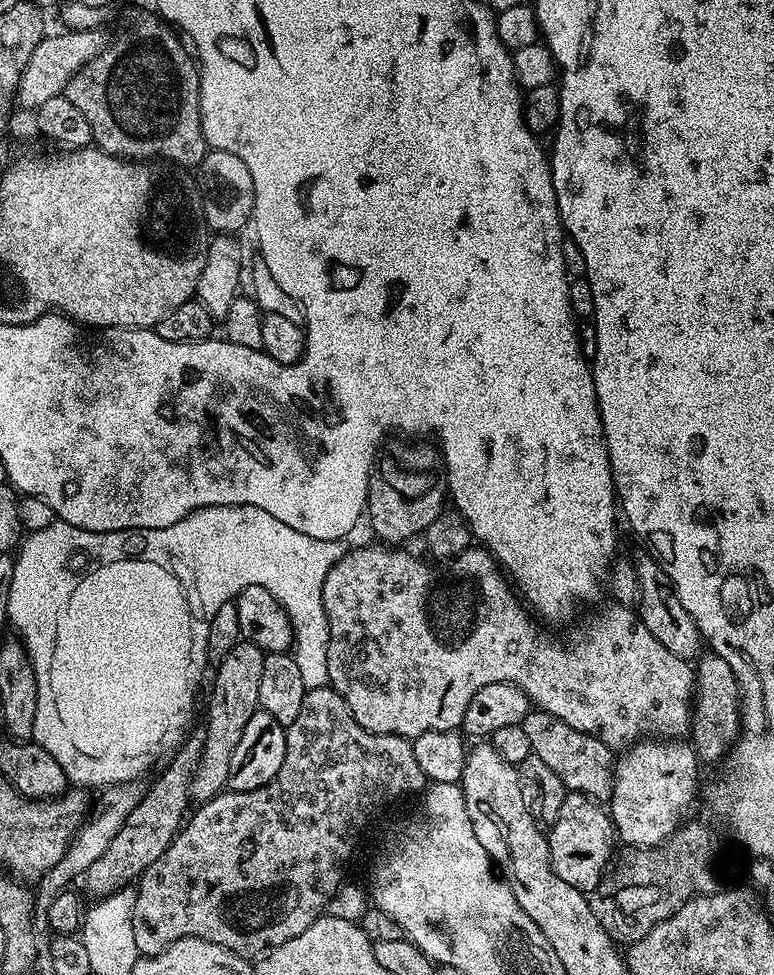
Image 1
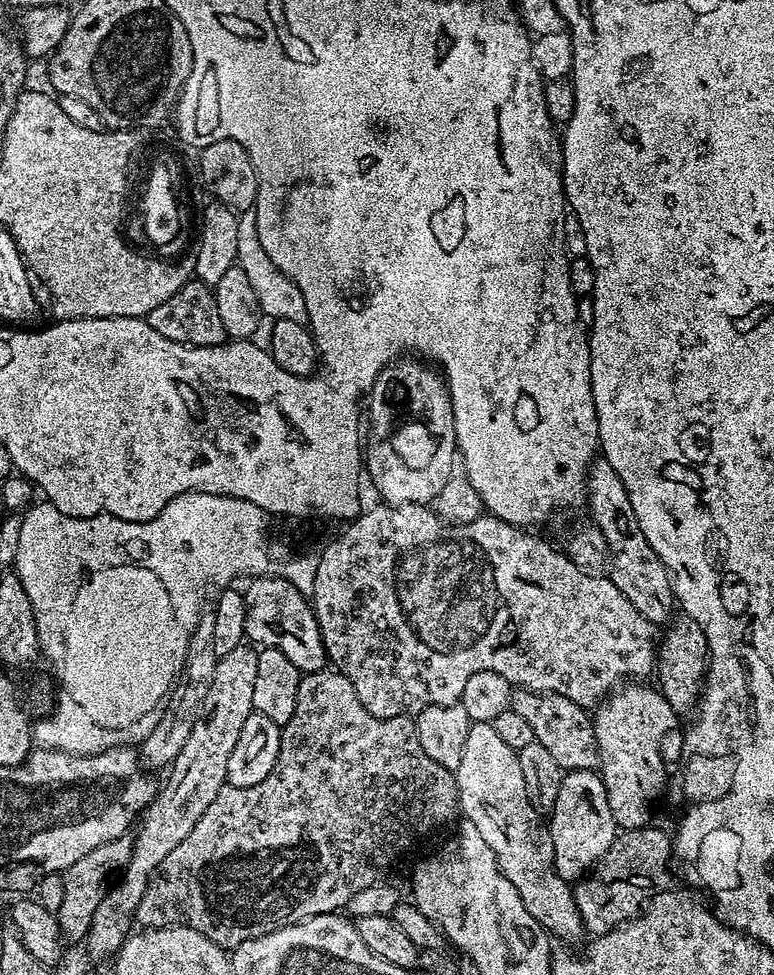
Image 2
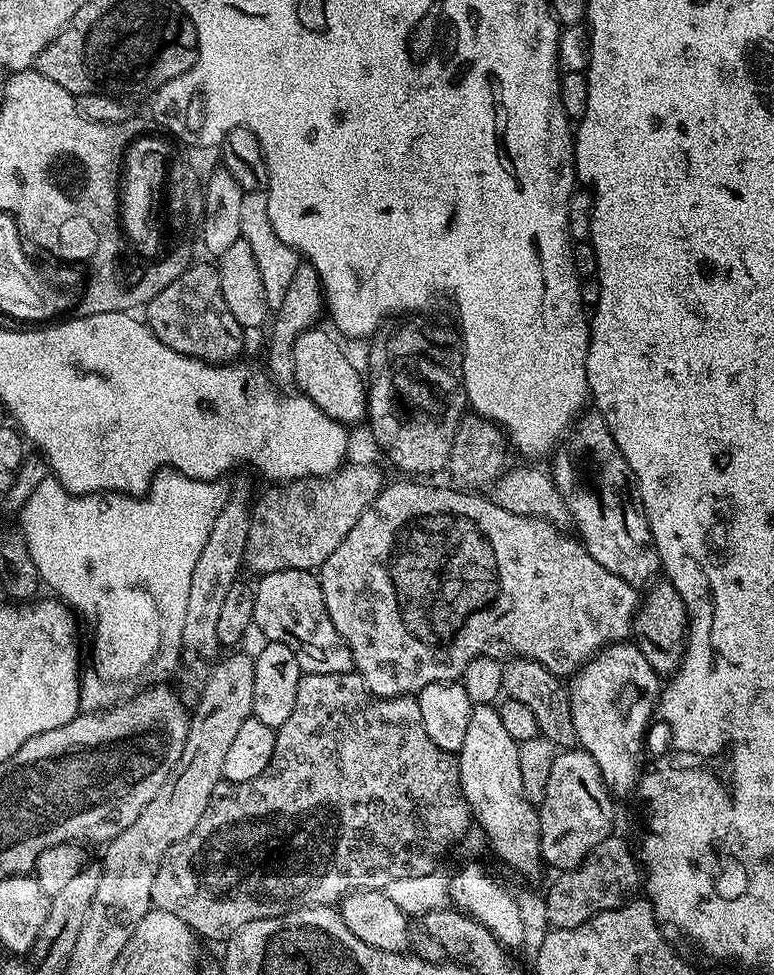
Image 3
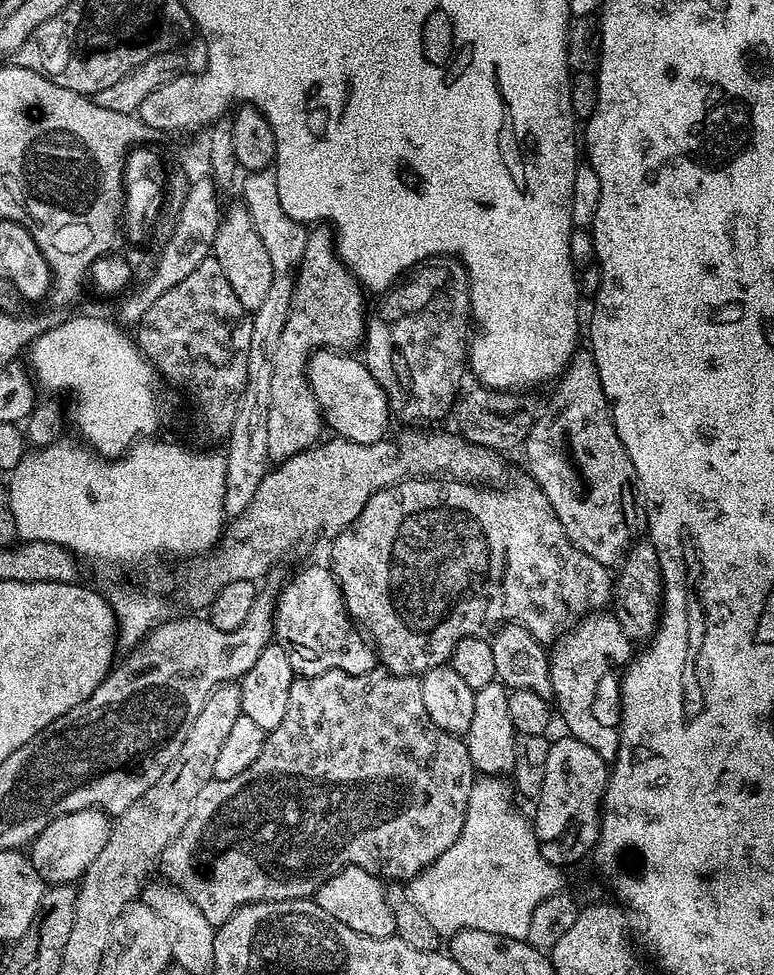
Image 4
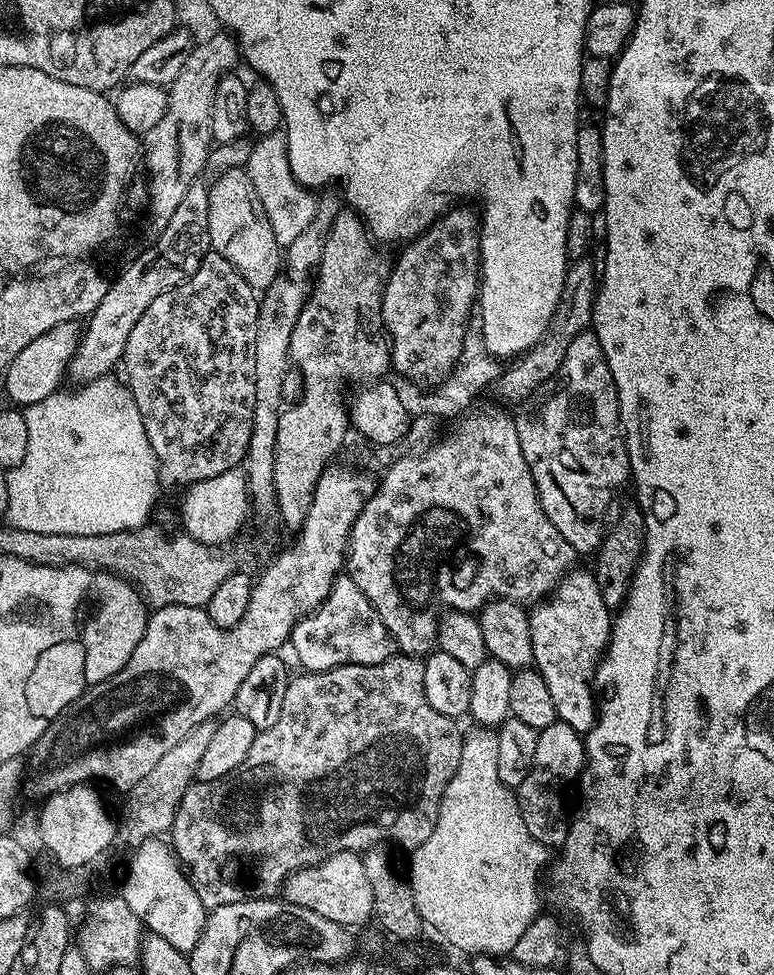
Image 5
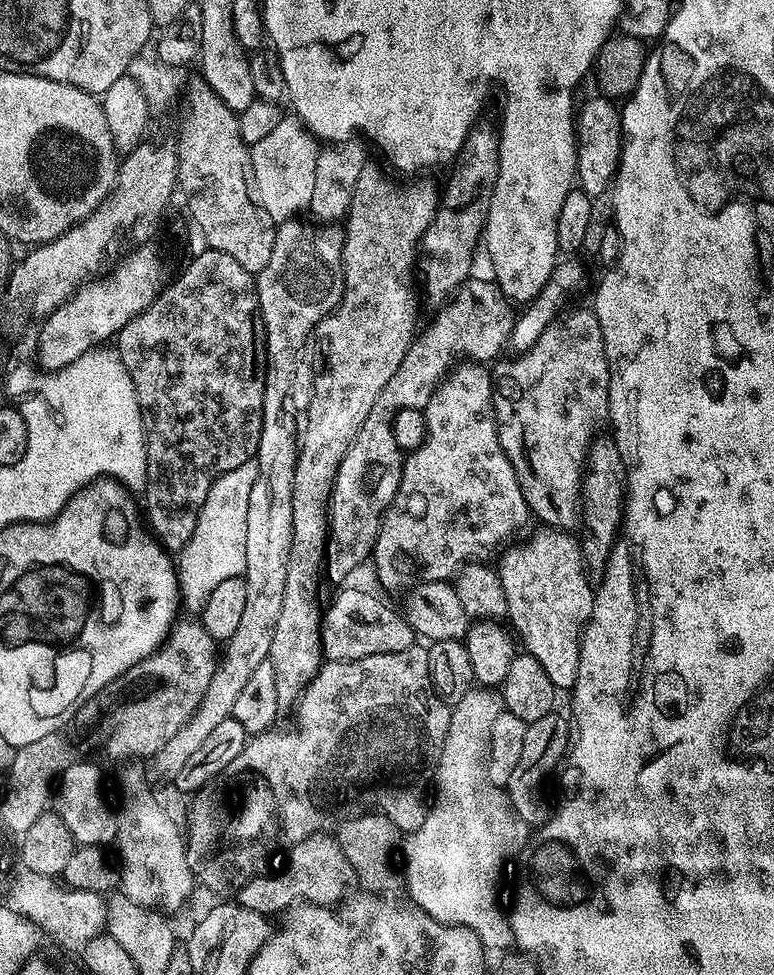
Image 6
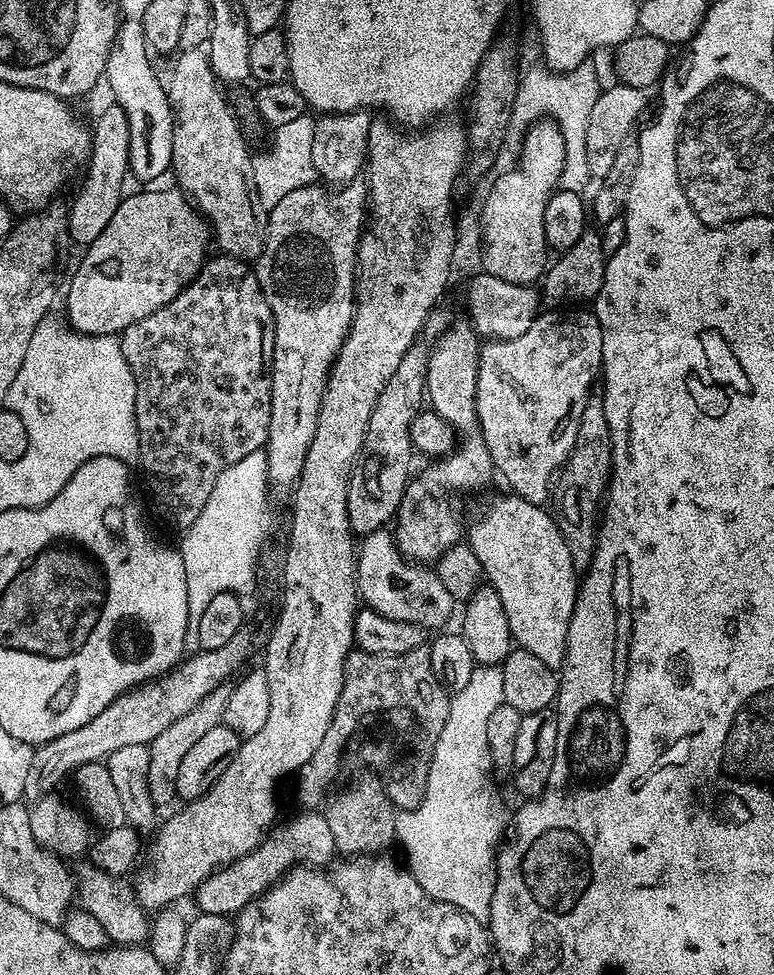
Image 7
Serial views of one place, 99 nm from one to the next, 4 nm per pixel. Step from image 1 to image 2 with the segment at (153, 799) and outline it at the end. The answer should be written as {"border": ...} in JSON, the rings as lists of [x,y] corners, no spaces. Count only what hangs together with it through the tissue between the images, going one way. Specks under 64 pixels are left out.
{"border":[[[125,834],[110,842],[102,842],[102,846],[90,850],[90,854],[85,854],[82,858],[78,858],[78,862],[74,862],[74,866],[70,866],[67,872],[63,873],[66,891],[62,894],[62,906],[55,914],[56,920],[60,924],[60,934],[65,941],[83,941],[87,937],[90,926],[94,922],[94,910],[98,910],[98,906],[102,906],[102,902],[108,894],[110,881],[130,862],[132,841],[133,837]]]}

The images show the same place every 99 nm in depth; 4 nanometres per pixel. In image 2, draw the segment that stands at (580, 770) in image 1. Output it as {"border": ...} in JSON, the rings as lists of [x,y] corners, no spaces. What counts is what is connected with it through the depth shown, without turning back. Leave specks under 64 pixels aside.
{"border":[[[516,688],[510,706],[530,725],[530,730],[534,730],[536,741],[546,746],[546,751],[553,756],[554,762],[558,762],[561,770],[573,772],[587,768],[595,769],[599,765],[598,742],[594,738],[594,726],[589,709],[580,708],[574,702],[570,702],[570,698],[562,698],[553,692],[531,692],[529,688]]]}

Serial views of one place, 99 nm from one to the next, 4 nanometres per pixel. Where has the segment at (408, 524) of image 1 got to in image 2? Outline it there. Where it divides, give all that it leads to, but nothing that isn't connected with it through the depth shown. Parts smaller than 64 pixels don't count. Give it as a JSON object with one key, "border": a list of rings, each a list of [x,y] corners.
{"border":[[[401,358],[380,371],[370,399],[366,404],[366,447],[362,452],[367,479],[372,479],[385,505],[431,505],[442,493],[458,460],[448,381],[435,367],[419,359]]]}

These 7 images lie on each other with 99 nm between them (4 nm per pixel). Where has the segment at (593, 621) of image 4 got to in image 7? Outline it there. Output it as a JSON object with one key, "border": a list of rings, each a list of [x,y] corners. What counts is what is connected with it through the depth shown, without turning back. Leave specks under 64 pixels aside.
{"border":[[[507,495],[492,496],[481,506],[472,525],[469,528],[467,525],[466,542],[474,550],[487,583],[498,590],[498,598],[502,598],[502,606],[506,606],[506,622],[510,622],[513,641],[530,654],[535,654],[541,662],[546,662],[546,666],[559,669],[564,662],[566,634],[576,605],[578,573],[570,562],[570,549],[562,538],[553,513],[521,496]]]}

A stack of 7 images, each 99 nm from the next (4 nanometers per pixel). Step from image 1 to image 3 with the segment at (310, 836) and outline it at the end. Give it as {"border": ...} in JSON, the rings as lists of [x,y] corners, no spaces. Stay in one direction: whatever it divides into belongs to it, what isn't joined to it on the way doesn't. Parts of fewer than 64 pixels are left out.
{"border":[[[355,671],[342,674],[309,672],[300,677],[298,694],[294,698],[294,711],[290,713],[290,718],[286,718],[286,722],[282,722],[282,726],[276,729],[270,766],[266,766],[266,770],[262,770],[258,778],[250,778],[250,782],[221,782],[214,790],[206,806],[206,814],[202,814],[198,826],[194,826],[194,830],[190,830],[190,834],[186,834],[182,842],[166,850],[154,878],[152,908],[157,912],[174,914],[174,918],[182,918],[182,922],[186,922],[186,926],[197,937],[204,939],[205,936],[208,940],[227,942],[232,939],[233,934],[242,930],[242,926],[246,926],[246,922],[282,916],[296,908],[336,906],[351,892],[375,892],[401,878],[422,878],[435,872],[441,867],[440,859],[467,834],[468,827],[473,827],[473,824],[472,811],[468,808],[460,781],[460,761],[453,753],[430,742],[426,726],[422,726],[422,710],[415,695],[395,696],[385,700],[372,695],[366,682]]]}

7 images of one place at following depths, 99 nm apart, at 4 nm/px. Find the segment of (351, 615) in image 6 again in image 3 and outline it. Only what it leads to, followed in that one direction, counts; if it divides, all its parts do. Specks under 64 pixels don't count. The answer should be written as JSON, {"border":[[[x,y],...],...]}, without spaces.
{"border":[[[278,570],[265,572],[254,584],[255,631],[260,631],[265,641],[282,642],[294,650],[301,673],[342,674],[353,671],[350,646],[334,630],[326,602],[322,598],[322,586],[312,572],[302,570]]]}

